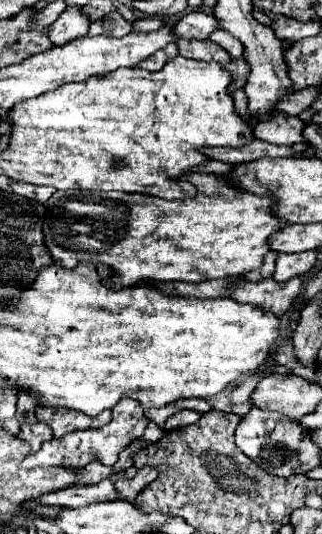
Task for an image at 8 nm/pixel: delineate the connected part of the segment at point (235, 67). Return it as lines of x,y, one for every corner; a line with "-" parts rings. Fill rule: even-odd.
240,57
240,59
234,59
230,65
226,65
226,69
228,69
230,75
232,75
232,81
230,81
230,85
228,85
228,91
234,93
236,89
242,89
242,87
246,85
246,79
248,79
248,73
250,73
246,61
244,61
242,57

